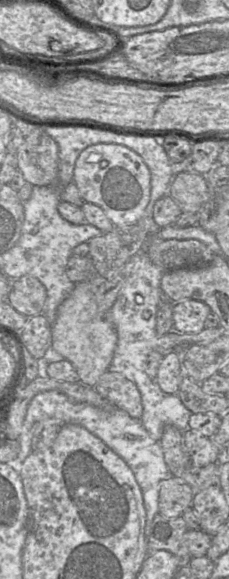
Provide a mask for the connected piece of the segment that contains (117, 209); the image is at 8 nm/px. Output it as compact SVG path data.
M98 143L85 148L78 156L73 173L84 202L99 206L115 227L137 223L150 201L150 171L143 159L130 148L114 143Z

